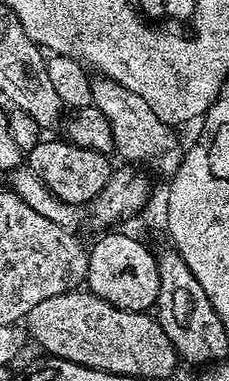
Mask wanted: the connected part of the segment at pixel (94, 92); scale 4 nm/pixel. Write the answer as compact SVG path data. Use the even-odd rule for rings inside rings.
M100 75L92 80L91 97L92 104L102 111L102 115L106 115L111 127L113 148L124 157L123 160L145 165L149 170L156 169L165 175L175 173L184 154L182 145L180 149L173 128L158 119L142 95L135 94L116 80Z

